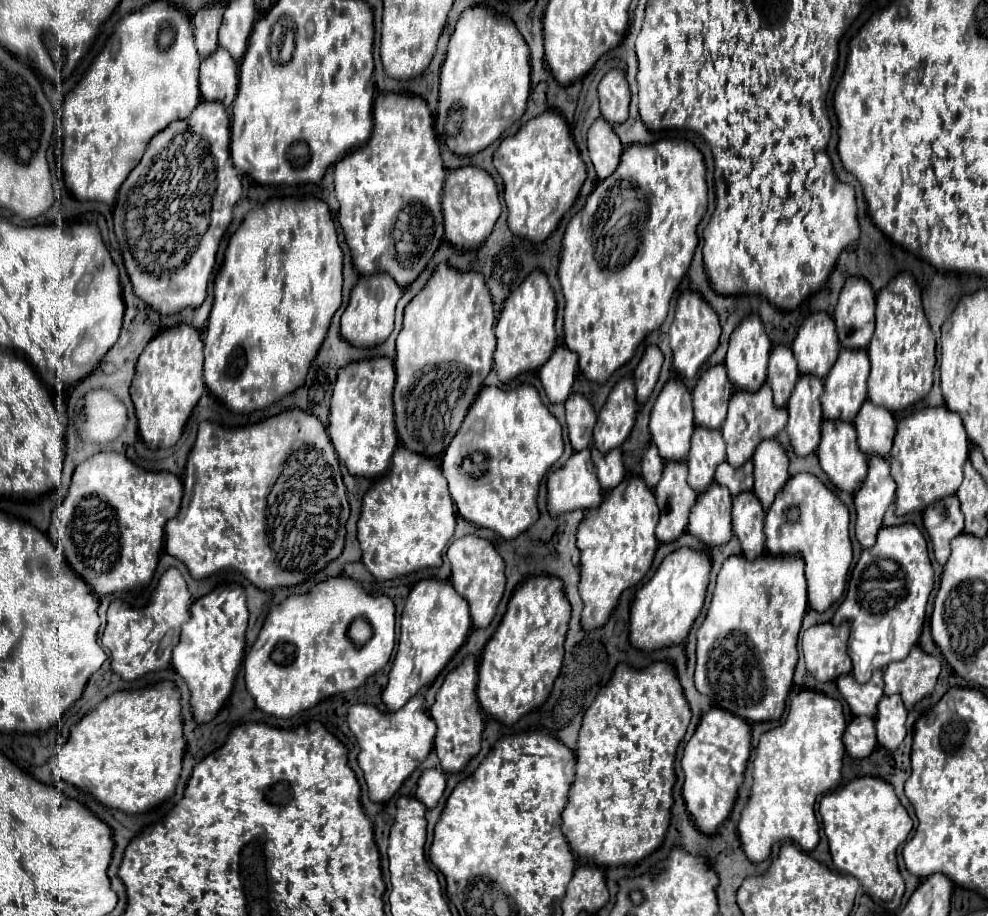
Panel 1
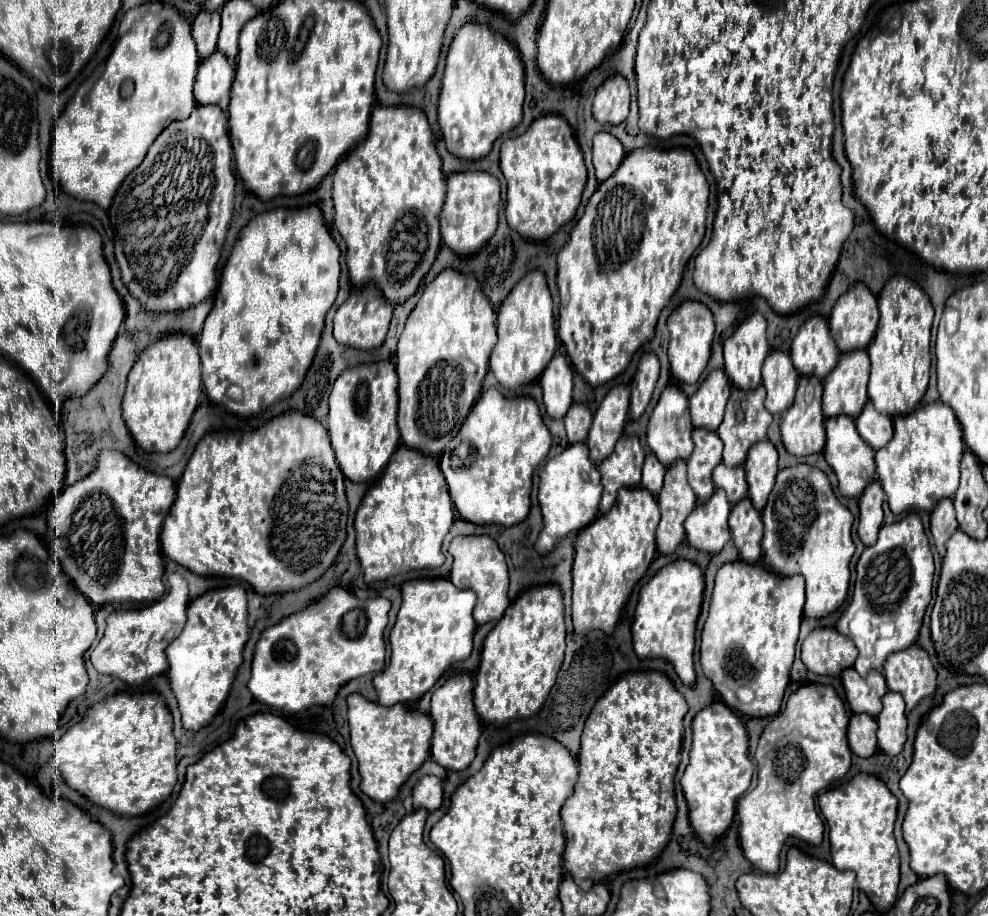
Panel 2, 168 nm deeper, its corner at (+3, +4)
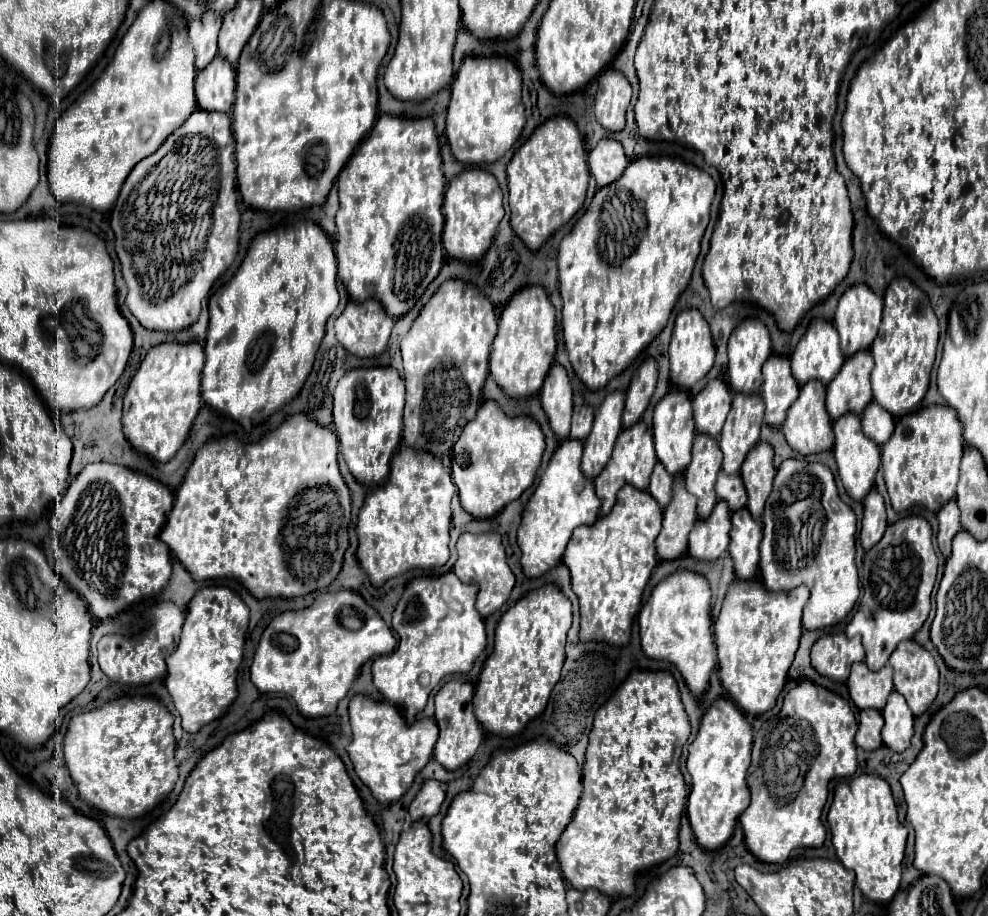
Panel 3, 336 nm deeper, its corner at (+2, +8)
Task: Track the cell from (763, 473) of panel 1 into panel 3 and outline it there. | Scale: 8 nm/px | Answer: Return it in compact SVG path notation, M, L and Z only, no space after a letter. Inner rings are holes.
M759 442L757 446L753 446L741 466L741 478L749 496L747 510L755 520L761 520L763 506L773 488L773 476L773 448L765 442Z

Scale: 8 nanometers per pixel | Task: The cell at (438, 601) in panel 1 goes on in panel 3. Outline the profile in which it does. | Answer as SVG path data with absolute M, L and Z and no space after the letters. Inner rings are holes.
M447 572L437 578L415 578L407 584L401 600L397 602L393 610L393 630L399 636L399 646L389 654L381 656L373 662L373 684L383 694L383 698L403 708L403 714L407 722L411 724L415 716L425 708L427 698L431 690L447 676L455 672L469 672L477 660L477 656L487 646L487 634L485 634L485 622L481 614L475 608L477 598L477 586L463 584L453 572Z

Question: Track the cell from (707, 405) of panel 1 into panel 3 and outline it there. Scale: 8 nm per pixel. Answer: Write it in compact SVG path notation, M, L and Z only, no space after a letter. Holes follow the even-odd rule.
M709 380L709 384L693 398L693 420L697 432L719 438L731 400L733 392L723 380Z

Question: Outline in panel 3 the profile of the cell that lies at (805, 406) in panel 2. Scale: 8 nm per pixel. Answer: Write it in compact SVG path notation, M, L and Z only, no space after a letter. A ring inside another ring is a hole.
M807 382L801 386L797 402L791 406L787 420L781 426L785 440L793 450L799 454L819 454L833 448L835 434L833 434L833 420L825 410L825 384L823 382Z

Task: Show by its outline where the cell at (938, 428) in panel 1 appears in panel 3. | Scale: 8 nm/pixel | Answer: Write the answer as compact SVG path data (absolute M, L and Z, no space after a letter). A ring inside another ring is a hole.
M929 406L899 418L893 438L881 448L883 474L893 510L903 512L911 506L923 506L937 514L941 506L955 498L961 454L963 430L949 406Z

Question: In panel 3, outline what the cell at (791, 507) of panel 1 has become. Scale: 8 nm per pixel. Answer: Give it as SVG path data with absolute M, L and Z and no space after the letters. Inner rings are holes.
M785 460L763 512L761 580L767 590L791 590L805 584L811 592L803 610L803 628L835 626L853 610L859 598L855 566L857 516L841 502L833 472L825 464ZM801 582L801 584L799 584Z

